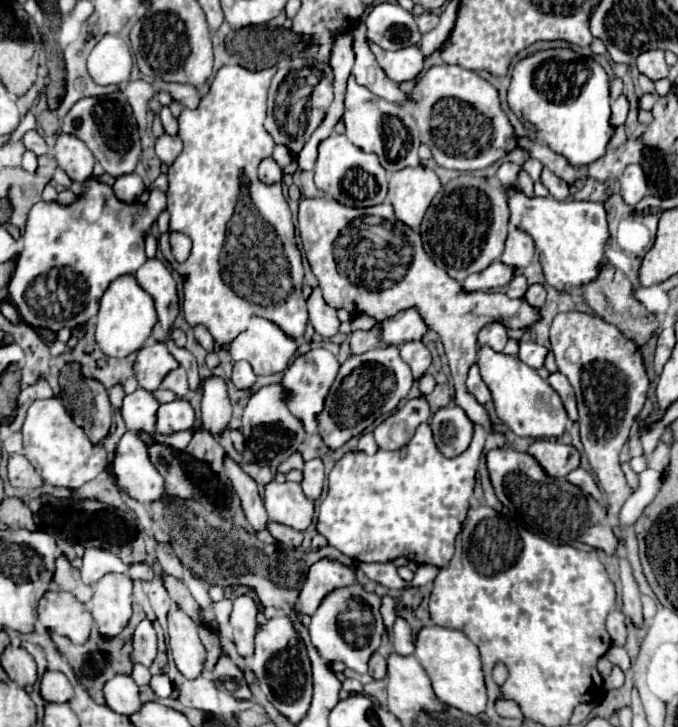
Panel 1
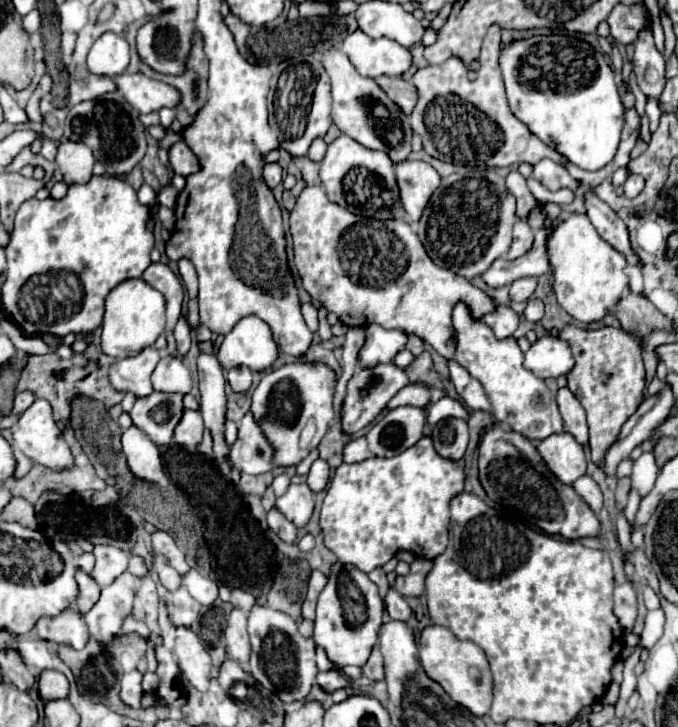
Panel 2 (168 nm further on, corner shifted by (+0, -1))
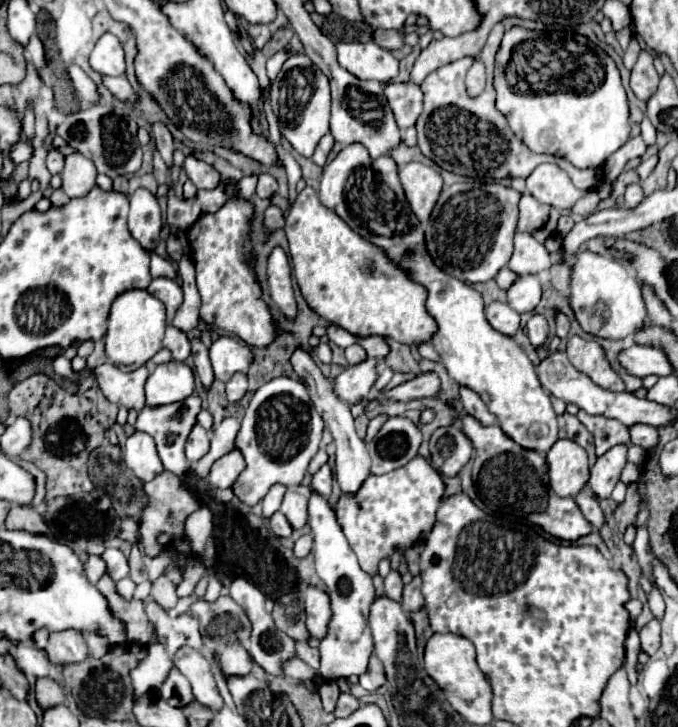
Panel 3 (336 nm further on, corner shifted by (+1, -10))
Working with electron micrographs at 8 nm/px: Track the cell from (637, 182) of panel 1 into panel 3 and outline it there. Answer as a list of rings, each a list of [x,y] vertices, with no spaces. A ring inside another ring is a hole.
[[[628,184],[626,186],[626,194],[624,194],[624,206],[626,208],[634,208],[642,202],[644,194],[642,194],[642,186],[640,184]]]

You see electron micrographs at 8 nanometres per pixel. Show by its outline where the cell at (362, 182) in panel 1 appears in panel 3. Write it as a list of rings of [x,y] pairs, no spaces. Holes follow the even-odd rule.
[[[360,144],[342,148],[338,156],[324,166],[320,180],[320,202],[334,210],[364,240],[382,248],[390,262],[404,270],[412,282],[426,288],[426,310],[438,324],[438,330],[432,334],[430,342],[450,378],[460,386],[474,390],[498,418],[500,428],[514,442],[522,448],[548,454],[552,444],[558,440],[558,422],[552,410],[550,394],[542,388],[530,358],[514,342],[514,338],[496,332],[488,324],[480,292],[476,292],[470,284],[444,274],[444,270],[432,262],[424,246],[424,230],[420,228],[420,220],[412,214],[398,180],[394,158],[386,154],[374,160]],[[534,424],[536,434],[528,434]]]

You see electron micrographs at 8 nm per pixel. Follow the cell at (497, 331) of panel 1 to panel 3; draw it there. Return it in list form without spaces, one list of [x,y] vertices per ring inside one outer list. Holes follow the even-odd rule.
[[[492,302],[486,306],[486,318],[490,326],[506,336],[514,336],[518,326],[520,326],[520,314],[514,312],[508,304],[504,302]]]

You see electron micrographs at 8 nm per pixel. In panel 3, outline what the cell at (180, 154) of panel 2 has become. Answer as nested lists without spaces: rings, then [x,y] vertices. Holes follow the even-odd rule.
[[[188,156],[188,158],[186,158],[184,170],[186,170],[188,178],[196,184],[196,188],[214,190],[214,188],[218,188],[220,182],[222,182],[222,180],[220,180],[220,172],[218,172],[214,166],[210,166],[210,164],[206,164],[206,162],[194,158],[194,156]]]

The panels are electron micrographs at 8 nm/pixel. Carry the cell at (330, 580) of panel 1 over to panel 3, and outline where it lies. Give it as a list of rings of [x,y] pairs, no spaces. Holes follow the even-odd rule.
[[[308,586],[304,590],[304,606],[306,606],[306,626],[310,634],[322,640],[324,634],[328,632],[328,622],[332,618],[328,594],[316,586]]]

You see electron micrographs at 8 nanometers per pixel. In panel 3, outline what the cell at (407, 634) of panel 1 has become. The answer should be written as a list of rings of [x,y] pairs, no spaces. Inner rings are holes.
[[[390,570],[384,578],[384,592],[394,600],[402,600],[402,576],[398,570]]]

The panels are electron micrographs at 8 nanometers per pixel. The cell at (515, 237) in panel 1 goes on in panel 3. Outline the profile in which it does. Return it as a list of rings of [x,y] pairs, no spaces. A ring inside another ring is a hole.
[[[530,234],[514,236],[514,254],[508,268],[516,274],[538,274],[552,266],[552,256],[544,244],[536,242]]]

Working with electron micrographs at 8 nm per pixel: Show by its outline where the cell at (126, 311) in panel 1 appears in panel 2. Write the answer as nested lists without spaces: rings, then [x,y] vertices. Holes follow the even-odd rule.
[[[127,279],[119,283],[105,299],[101,349],[105,355],[115,359],[125,359],[141,353],[145,347],[153,345],[155,339],[165,329],[165,299],[143,279]]]

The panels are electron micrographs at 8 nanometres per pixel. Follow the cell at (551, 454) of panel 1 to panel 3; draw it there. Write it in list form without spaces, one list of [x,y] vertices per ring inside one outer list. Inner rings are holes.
[[[558,440],[546,456],[550,486],[558,496],[576,496],[588,482],[588,454],[572,440]]]

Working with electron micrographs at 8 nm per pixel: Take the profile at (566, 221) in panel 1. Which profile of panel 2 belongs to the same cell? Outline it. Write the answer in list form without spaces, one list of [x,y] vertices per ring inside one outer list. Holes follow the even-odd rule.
[[[573,211],[563,219],[555,219],[545,247],[553,271],[553,289],[557,301],[577,321],[589,323],[601,319],[611,311],[621,293],[627,289],[627,275],[623,273],[623,267],[627,263],[625,255],[617,253],[617,249],[601,239],[585,213]]]

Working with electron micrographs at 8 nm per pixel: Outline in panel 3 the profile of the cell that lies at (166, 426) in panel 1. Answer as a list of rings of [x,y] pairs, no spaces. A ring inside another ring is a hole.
[[[196,424],[186,442],[186,458],[190,462],[198,462],[208,450],[210,450],[210,434],[200,424]]]

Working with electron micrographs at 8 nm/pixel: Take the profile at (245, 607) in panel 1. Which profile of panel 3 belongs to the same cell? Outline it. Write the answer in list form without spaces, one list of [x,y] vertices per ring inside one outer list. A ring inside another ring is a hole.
[[[230,642],[222,650],[220,666],[224,676],[244,676],[244,674],[250,674],[252,670],[252,658],[238,642]]]

